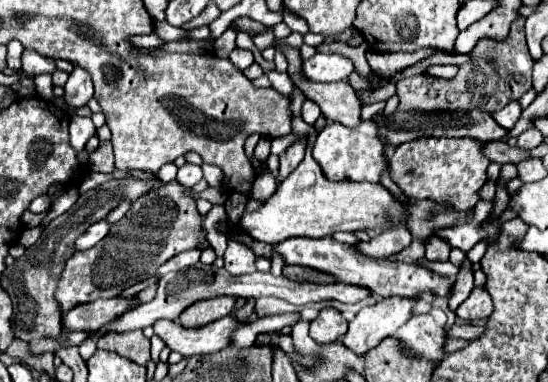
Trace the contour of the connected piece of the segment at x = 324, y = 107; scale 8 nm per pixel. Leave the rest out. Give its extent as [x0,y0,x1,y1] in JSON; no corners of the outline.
[279,43,361,127]

